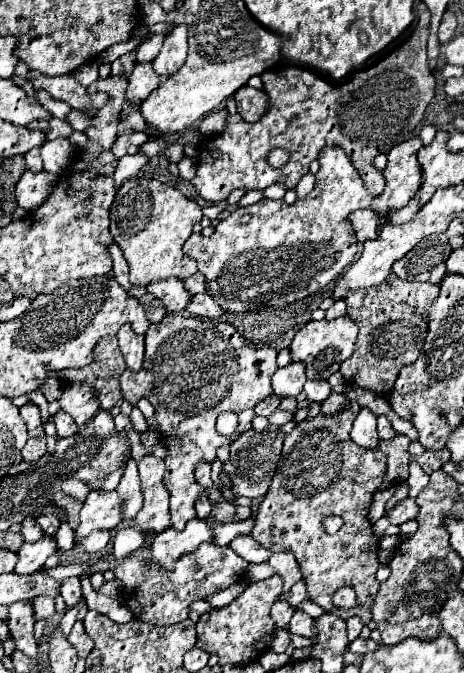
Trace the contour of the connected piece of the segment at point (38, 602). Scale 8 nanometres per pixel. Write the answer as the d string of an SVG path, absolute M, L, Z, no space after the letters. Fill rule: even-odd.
M35 597L31 601L31 605L33 605L33 613L35 613L37 621L47 619L47 617L51 617L55 613L55 601L49 599L49 597Z

